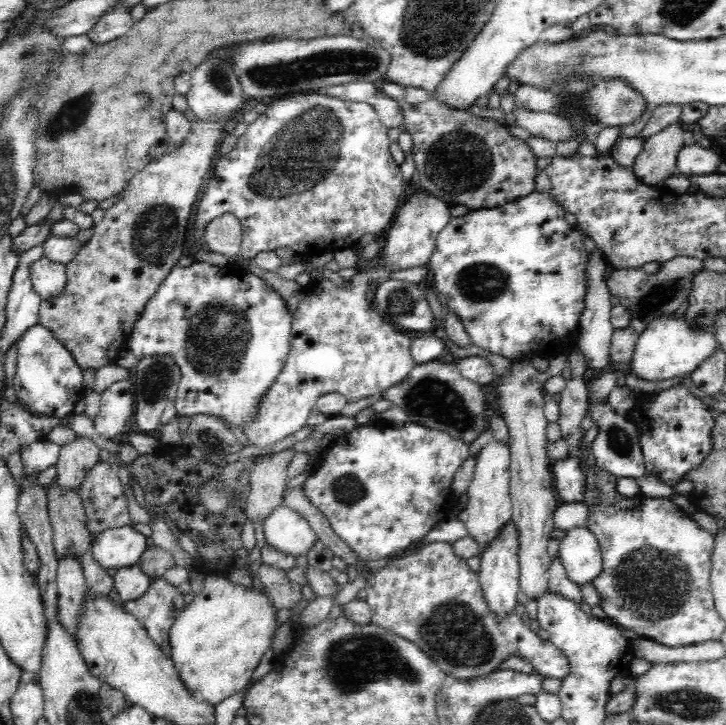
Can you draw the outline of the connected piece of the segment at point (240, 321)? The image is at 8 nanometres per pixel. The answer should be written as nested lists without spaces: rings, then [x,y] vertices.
[[[198,261],[188,268],[176,266],[168,273],[134,325],[127,348],[138,359],[170,356],[174,361],[180,371],[178,398],[174,403],[178,416],[216,415],[234,426],[242,426],[259,412],[260,398],[284,366],[291,350],[292,320],[293,314],[281,294],[262,278],[246,270],[230,270]]]

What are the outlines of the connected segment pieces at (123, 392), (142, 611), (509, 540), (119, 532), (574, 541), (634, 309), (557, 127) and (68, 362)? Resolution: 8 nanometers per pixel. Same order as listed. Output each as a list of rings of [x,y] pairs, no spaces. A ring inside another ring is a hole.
[[[128,379],[114,382],[100,393],[100,411],[94,418],[97,434],[104,440],[117,440],[126,421],[132,418],[135,405]]]
[[[164,577],[151,579],[148,590],[136,600],[122,602],[122,608],[140,621],[147,635],[170,657],[169,628],[185,609],[178,587],[172,586]]]
[[[512,520],[504,524],[492,543],[482,554],[480,570],[478,572],[480,589],[482,589],[488,609],[494,613],[496,620],[508,616],[516,608],[516,594],[519,591],[519,544],[518,529]]]
[[[131,525],[102,530],[91,541],[94,561],[105,569],[136,565],[147,548],[145,535]]]
[[[574,527],[561,539],[559,550],[566,576],[581,586],[592,583],[603,569],[602,552],[594,533],[587,527]]]
[[[681,256],[660,263],[659,272],[654,274],[644,273],[641,269],[614,269],[606,284],[611,295],[618,298],[620,305],[627,309],[631,317],[629,325],[640,335],[652,321],[671,316],[689,300],[696,274],[708,272],[703,264],[704,261],[698,258]]]
[[[514,109],[518,126],[526,128],[532,137],[547,138],[558,144],[576,136],[571,122],[547,112],[532,112],[528,109]]]
[[[40,323],[28,328],[17,342],[18,357],[13,388],[19,401],[45,417],[62,419],[73,414],[86,388],[82,385],[83,370],[76,364],[72,354]]]

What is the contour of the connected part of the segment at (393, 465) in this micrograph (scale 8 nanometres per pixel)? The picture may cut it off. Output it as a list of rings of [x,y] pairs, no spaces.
[[[415,423],[402,424],[401,426],[392,426],[374,428],[374,426],[368,425],[354,425],[354,428],[350,433],[344,433],[340,436],[334,437],[333,442],[329,447],[322,450],[318,456],[319,463],[318,468],[315,468],[308,476],[305,481],[300,485],[302,493],[308,497],[310,503],[316,508],[320,509],[320,512],[330,521],[332,530],[350,547],[352,552],[356,553],[360,557],[360,561],[364,560],[372,562],[372,560],[378,560],[385,557],[390,557],[398,554],[402,550],[411,548],[412,543],[418,543],[432,530],[439,522],[448,520],[453,507],[453,495],[452,481],[454,474],[464,464],[464,460],[469,456],[469,446],[460,439],[450,436],[447,432],[439,430],[432,430],[425,426],[418,425]]]

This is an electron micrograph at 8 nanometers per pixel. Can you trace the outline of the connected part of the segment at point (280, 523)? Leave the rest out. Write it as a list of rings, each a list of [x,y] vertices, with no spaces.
[[[278,505],[263,522],[264,544],[292,557],[307,556],[318,541],[317,534],[299,512]]]

